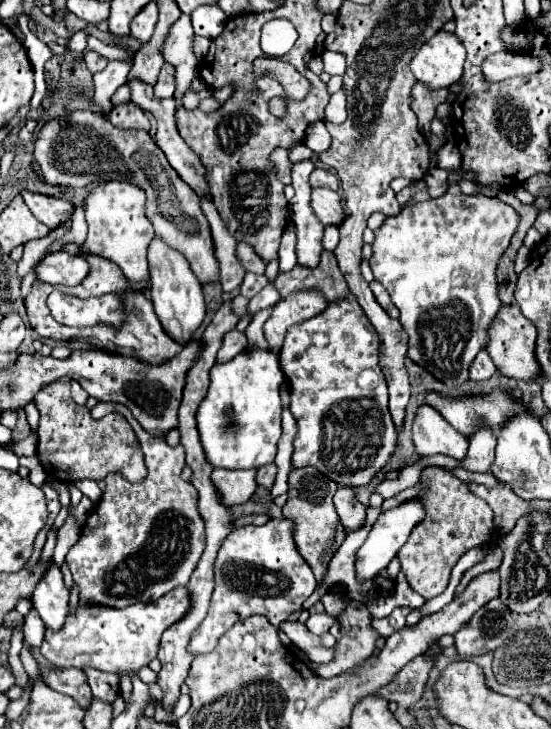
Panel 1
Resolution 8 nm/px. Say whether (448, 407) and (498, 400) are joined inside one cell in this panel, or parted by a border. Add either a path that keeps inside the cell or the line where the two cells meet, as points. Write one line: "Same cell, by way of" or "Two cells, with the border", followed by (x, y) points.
Same cell, by way of (472, 404)

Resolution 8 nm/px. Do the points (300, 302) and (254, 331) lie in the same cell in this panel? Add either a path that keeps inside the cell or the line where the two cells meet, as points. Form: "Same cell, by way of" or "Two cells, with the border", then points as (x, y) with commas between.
Two cells, with the border (269, 349), (268, 341), (266, 340), (266, 337), (263, 333), (263, 327), (266, 323), (266, 320), (268, 320), (268, 318), (271, 316), (273, 307)

